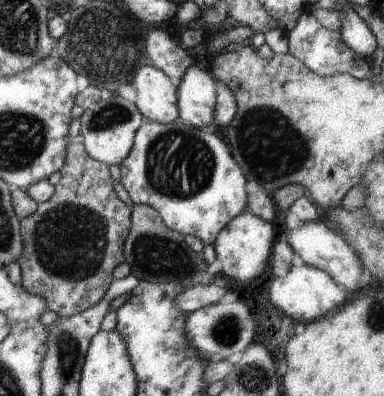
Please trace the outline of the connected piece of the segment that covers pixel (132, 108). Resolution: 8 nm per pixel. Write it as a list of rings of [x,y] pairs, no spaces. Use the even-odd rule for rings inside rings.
[[[117,92],[108,98],[91,104],[80,116],[81,135],[87,152],[97,161],[106,164],[121,164],[131,154],[136,131],[142,126],[143,115],[132,101],[127,101]]]

